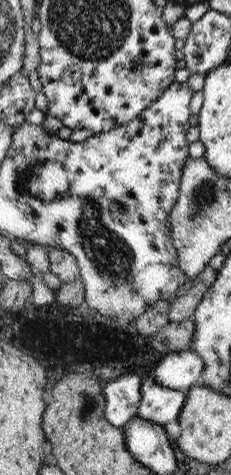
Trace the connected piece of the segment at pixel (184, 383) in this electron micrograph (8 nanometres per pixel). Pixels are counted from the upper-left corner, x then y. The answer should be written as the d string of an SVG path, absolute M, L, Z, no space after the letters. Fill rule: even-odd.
M192 349L164 355L151 374L165 387L189 391L203 383L204 364Z

